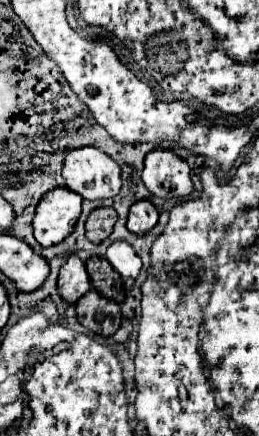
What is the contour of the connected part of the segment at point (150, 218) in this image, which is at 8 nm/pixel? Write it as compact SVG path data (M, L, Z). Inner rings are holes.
M141 200L141 202L131 206L127 228L133 234L145 234L157 224L157 218L159 218L159 212L151 204L151 200Z

